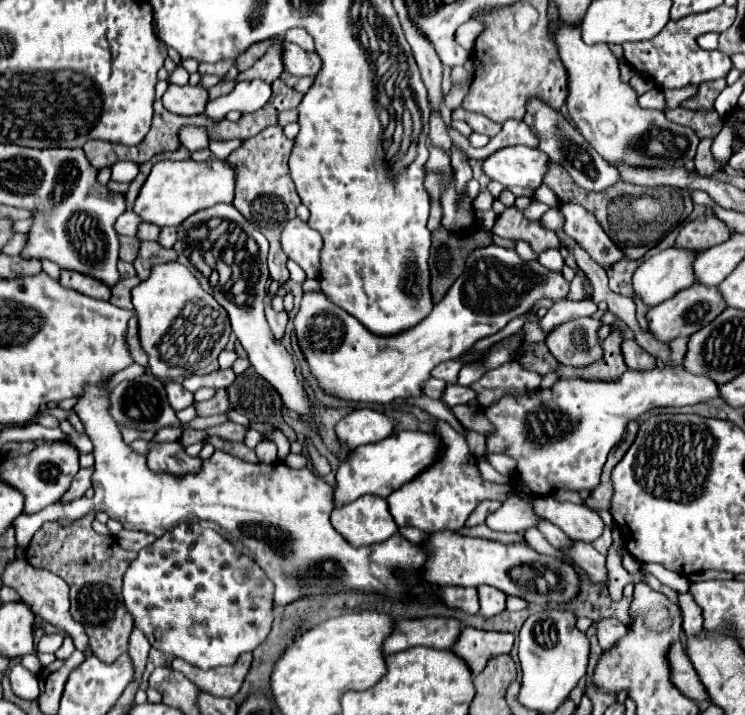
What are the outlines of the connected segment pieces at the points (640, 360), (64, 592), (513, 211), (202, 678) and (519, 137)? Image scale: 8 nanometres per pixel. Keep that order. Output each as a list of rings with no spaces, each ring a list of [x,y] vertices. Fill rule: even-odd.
[[[634,340],[622,342],[622,356],[630,370],[650,370],[656,366],[654,356],[648,354],[646,350],[642,350]]]
[[[16,558],[14,562],[10,562],[4,570],[4,576],[2,576],[2,582],[6,586],[12,586],[20,598],[40,616],[44,618],[46,622],[50,622],[54,628],[58,628],[60,632],[66,632],[72,640],[74,640],[74,646],[84,652],[86,650],[86,644],[88,644],[88,636],[82,628],[82,624],[78,624],[72,616],[70,616],[70,598],[68,598],[68,586],[60,580],[60,576],[54,576],[52,572],[46,572],[46,570],[38,570],[38,568],[32,568],[30,564],[26,564],[24,558]]]
[[[506,208],[496,218],[492,232],[502,238],[520,238],[528,242],[536,254],[540,254],[546,248],[560,248],[560,240],[552,230],[544,228],[538,220],[528,220],[518,208]]]
[[[242,654],[238,658],[236,664],[232,666],[220,666],[220,668],[212,668],[212,670],[200,670],[180,658],[174,658],[170,668],[172,670],[178,670],[182,672],[188,680],[192,680],[200,690],[212,694],[212,696],[226,696],[226,698],[232,698],[242,682],[244,682],[244,676],[250,668],[250,662],[252,662],[252,654]]]
[[[506,120],[506,122],[502,124],[502,130],[500,130],[494,138],[490,138],[490,142],[488,142],[484,148],[474,148],[474,146],[468,142],[468,138],[464,138],[464,136],[462,136],[458,130],[454,130],[454,128],[448,128],[448,132],[450,132],[452,142],[456,142],[470,158],[478,158],[478,160],[484,160],[484,158],[488,158],[490,154],[494,154],[496,150],[506,148],[506,146],[516,146],[516,144],[530,146],[530,148],[534,148],[534,144],[538,146],[536,136],[530,132],[530,128],[528,128],[522,120]]]

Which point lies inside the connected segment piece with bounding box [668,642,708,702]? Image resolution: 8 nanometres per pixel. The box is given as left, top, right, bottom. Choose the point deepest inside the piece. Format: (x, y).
(686, 679)

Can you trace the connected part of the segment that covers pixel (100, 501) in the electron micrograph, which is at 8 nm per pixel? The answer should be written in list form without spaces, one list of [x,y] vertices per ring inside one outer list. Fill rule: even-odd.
[[[106,382],[102,384],[90,384],[86,392],[78,398],[74,412],[84,424],[86,436],[94,444],[94,473],[92,475],[92,487],[94,498],[80,498],[70,504],[52,504],[38,514],[20,514],[14,520],[16,528],[16,540],[22,550],[28,548],[32,536],[44,522],[60,522],[62,526],[82,518],[88,510],[94,512],[106,512],[112,520],[118,520],[126,530],[140,530],[154,534],[156,538],[166,534],[170,528],[178,526],[180,522],[194,522],[194,516],[198,520],[214,522],[224,532],[228,532],[230,540],[242,550],[242,554],[250,556],[274,582],[274,606],[286,606],[296,600],[308,598],[308,596],[320,596],[320,594],[334,594],[334,592],[374,592],[388,596],[392,600],[400,600],[406,604],[408,588],[420,584],[420,580],[410,580],[400,576],[402,572],[420,574],[426,564],[426,548],[416,546],[408,542],[400,532],[390,536],[390,540],[384,540],[382,544],[370,544],[370,546],[352,546],[342,534],[338,534],[330,524],[330,510],[332,510],[332,494],[334,486],[324,482],[318,474],[314,474],[310,468],[294,470],[286,466],[284,462],[272,462],[272,464],[250,464],[244,462],[238,456],[232,456],[228,452],[216,450],[208,460],[202,462],[202,468],[198,472],[186,474],[186,476],[174,476],[168,472],[152,472],[146,466],[146,458],[138,452],[134,452],[128,444],[124,444],[122,434],[116,426],[116,420],[110,416],[110,392],[106,390]]]

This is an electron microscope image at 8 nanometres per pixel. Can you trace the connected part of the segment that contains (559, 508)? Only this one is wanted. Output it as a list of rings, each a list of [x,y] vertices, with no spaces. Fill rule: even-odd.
[[[538,496],[534,512],[556,524],[572,540],[594,542],[604,530],[600,516],[584,504],[578,506],[572,502],[558,502],[552,496]]]

